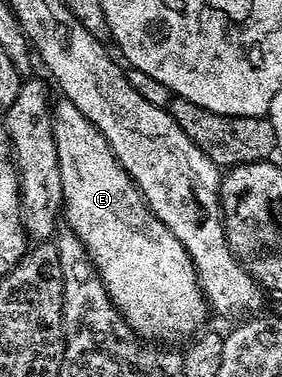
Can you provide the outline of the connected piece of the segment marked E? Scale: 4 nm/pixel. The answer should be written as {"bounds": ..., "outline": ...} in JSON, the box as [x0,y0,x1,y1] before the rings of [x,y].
{"bounds":[52,97,210,341],"outline":[[[62,97],[57,100],[52,107],[52,116],[60,184],[64,190],[62,215],[67,228],[82,241],[86,253],[104,281],[110,301],[119,309],[120,316],[127,321],[135,335],[145,341],[183,340],[195,335],[205,326],[204,318],[210,315],[210,308],[200,282],[194,277],[195,269],[190,261],[190,253],[184,252],[182,241],[178,241],[178,237],[174,237],[174,233],[170,233],[170,229],[166,229],[166,225],[160,223],[155,213],[148,208],[134,181],[129,179],[126,169],[122,169],[122,165],[115,159],[106,137],[102,137],[102,133],[74,104]]]}

